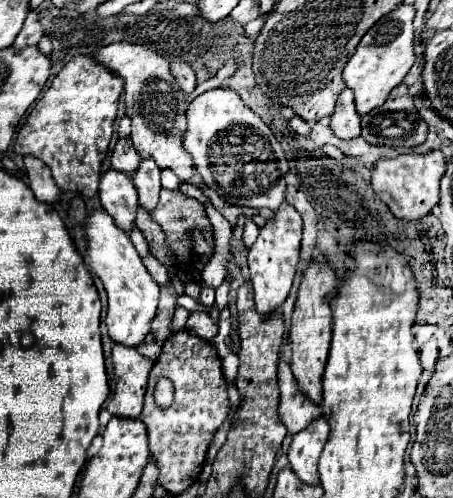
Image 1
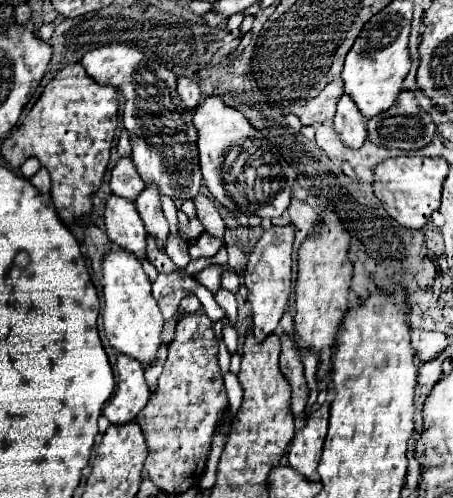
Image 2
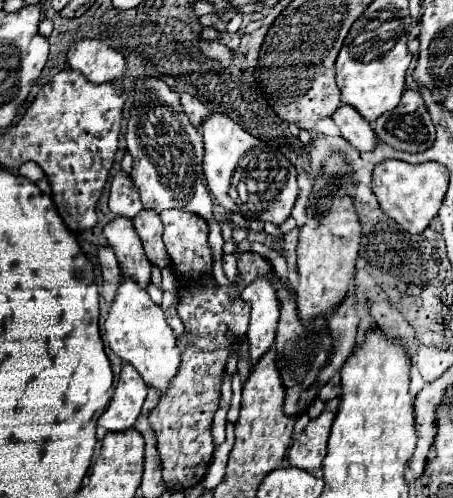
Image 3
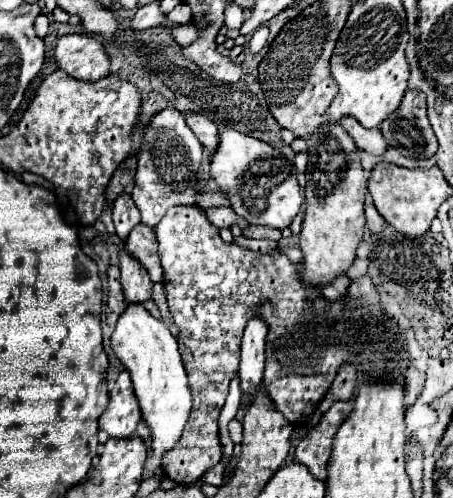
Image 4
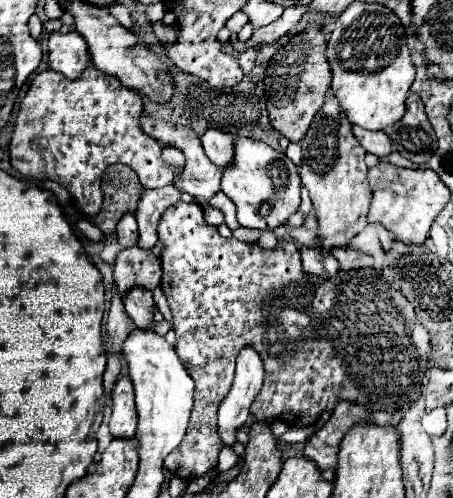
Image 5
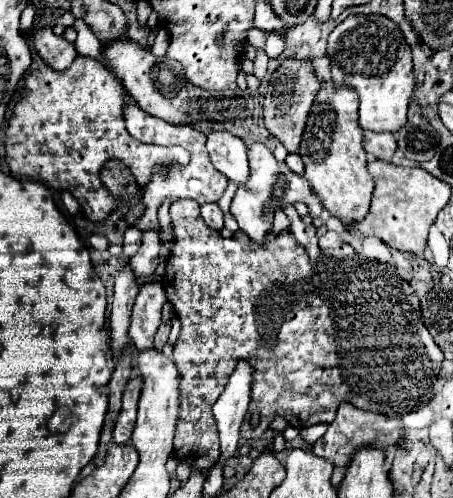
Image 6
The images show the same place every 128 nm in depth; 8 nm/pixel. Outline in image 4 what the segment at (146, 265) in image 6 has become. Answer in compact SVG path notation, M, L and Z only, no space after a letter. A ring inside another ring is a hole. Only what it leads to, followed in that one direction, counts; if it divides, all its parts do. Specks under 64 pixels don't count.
M166 108L156 114L150 126L144 128L144 142L138 152L138 172L132 190L132 200L142 214L142 222L146 226L156 226L160 218L172 206L194 206L196 198L196 174L200 172L202 162L202 144L186 126L184 116Z

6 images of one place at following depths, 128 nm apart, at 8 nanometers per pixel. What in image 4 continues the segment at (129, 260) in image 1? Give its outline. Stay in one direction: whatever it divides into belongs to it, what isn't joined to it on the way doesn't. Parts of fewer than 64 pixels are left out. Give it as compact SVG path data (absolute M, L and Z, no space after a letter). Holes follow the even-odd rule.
M128 304L114 328L112 350L122 366L130 372L134 394L142 408L142 420L150 428L152 444L148 448L148 458L144 464L144 478L152 478L160 468L162 456L180 440L184 424L188 422L192 410L190 382L182 366L178 342L170 334L168 326L162 320L152 318L142 304Z

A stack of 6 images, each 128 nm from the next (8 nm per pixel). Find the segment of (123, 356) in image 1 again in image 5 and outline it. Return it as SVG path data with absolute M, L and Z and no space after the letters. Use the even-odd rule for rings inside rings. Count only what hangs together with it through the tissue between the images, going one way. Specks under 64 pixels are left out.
M120 378L112 392L110 434L114 438L132 438L136 432L138 414L134 408L134 388L130 378Z

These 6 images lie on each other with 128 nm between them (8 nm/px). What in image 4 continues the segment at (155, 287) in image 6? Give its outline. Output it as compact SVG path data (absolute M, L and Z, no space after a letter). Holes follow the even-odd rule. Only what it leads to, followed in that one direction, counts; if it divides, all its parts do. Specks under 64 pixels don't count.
M120 250L120 270L122 270L122 288L128 304L142 304L152 298L152 282L148 272L124 250Z

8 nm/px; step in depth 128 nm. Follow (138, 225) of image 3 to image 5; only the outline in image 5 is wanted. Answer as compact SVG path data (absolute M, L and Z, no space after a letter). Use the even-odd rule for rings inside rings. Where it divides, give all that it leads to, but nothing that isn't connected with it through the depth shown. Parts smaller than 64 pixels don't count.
M138 246L124 248L114 264L114 284L120 296L132 288L156 290L160 286L162 266L152 250L142 250Z

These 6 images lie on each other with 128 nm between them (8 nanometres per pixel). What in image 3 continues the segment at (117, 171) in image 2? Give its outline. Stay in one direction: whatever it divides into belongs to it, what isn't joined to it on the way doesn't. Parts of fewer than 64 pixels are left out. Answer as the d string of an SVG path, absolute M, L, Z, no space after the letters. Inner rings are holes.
M118 172L112 180L110 188L110 202L108 202L112 214L124 216L124 218L136 218L136 214L142 210L142 202L138 196L136 186L126 176L126 172Z

